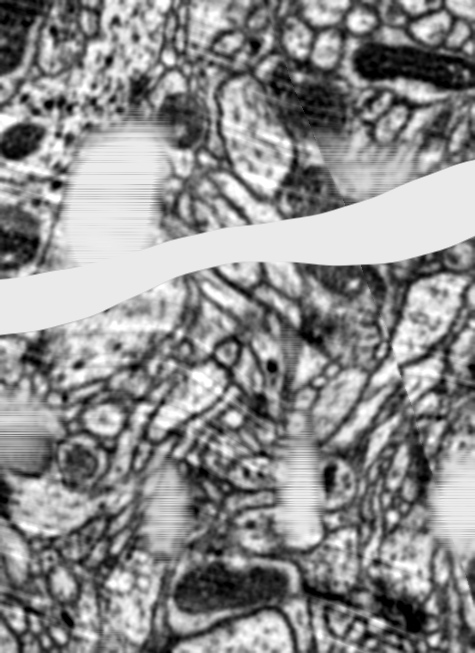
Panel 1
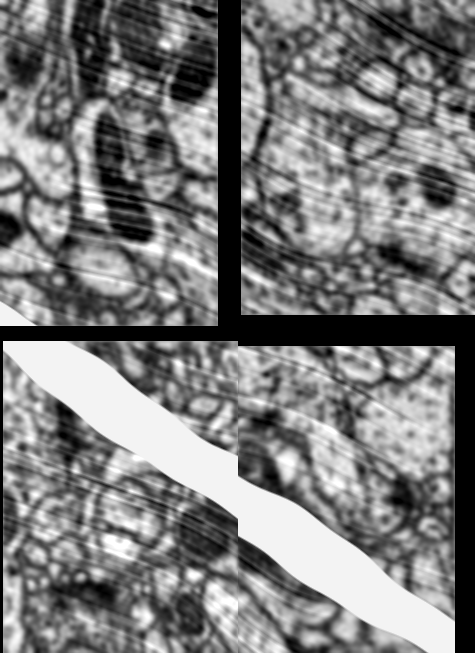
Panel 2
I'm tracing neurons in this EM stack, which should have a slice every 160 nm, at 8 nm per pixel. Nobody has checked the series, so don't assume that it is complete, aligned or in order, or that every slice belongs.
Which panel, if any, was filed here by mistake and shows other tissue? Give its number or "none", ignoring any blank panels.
none

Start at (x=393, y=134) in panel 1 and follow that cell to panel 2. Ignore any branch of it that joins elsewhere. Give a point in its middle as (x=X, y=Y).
(x=119, y=78)

